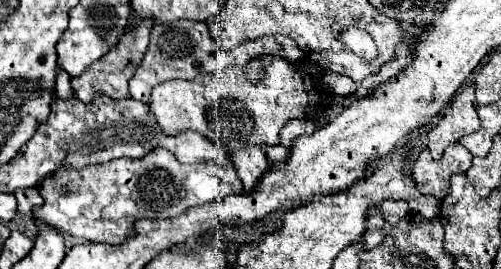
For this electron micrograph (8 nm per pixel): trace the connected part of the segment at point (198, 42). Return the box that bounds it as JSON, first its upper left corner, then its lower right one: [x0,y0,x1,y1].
[129,20,303,100]

